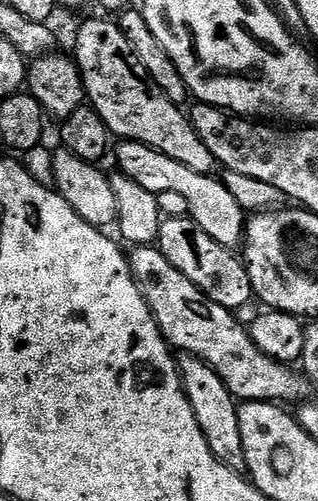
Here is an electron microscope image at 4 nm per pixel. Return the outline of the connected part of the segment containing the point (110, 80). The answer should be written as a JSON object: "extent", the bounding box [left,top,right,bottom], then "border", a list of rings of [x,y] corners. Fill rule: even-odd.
{"extent":[72,19,216,175],"border":[[[114,19],[106,20],[110,21],[84,22],[74,37],[72,60],[78,65],[82,76],[82,85],[86,89],[86,101],[89,108],[96,110],[100,119],[104,119],[107,129],[115,138],[139,141],[168,155],[168,159],[176,159],[176,163],[184,163],[184,167],[188,167],[192,171],[207,175],[213,174],[216,169],[214,157],[208,151],[208,147],[204,147],[200,135],[190,124],[189,116],[179,106],[173,105],[162,94],[160,87],[156,87],[156,83],[152,83],[152,79],[144,71],[144,67],[140,67],[140,59],[136,59],[121,24]]]}

